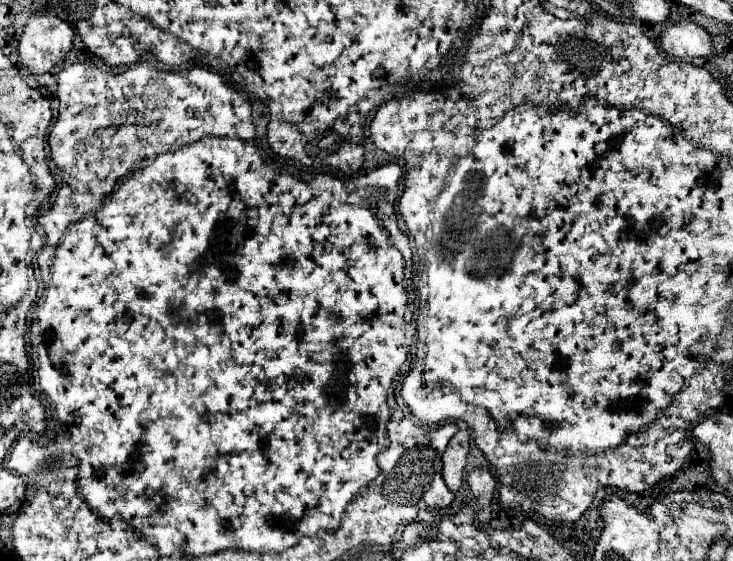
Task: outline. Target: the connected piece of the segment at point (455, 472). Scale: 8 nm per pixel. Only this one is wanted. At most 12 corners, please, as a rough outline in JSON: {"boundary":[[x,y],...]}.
{"boundary":[[460,430],[442,456],[448,490],[462,488],[470,434]]}

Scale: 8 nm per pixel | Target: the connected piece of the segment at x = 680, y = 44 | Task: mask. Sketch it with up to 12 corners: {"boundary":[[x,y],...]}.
{"boundary":[[680,20],[660,36],[676,58],[710,56],[710,34]]}

